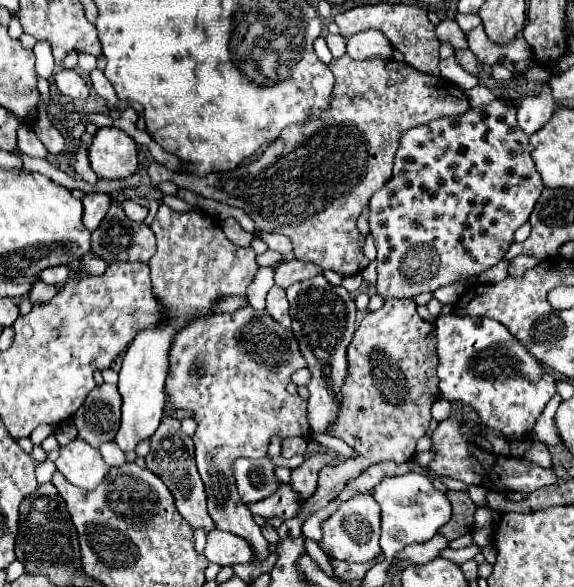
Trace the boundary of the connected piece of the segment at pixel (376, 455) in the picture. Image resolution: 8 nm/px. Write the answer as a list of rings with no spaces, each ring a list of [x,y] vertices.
[[[387,300],[377,312],[369,312],[361,320],[347,350],[349,372],[341,390],[339,418],[335,418],[331,430],[327,430],[329,436],[337,436],[349,444],[355,456],[337,468],[323,468],[319,488],[305,504],[305,510],[277,528],[281,540],[299,538],[303,520],[327,506],[333,494],[339,494],[359,472],[379,462],[401,464],[413,458],[417,440],[429,428],[431,406],[441,396],[435,374],[437,360],[435,326],[417,314],[413,300]]]

